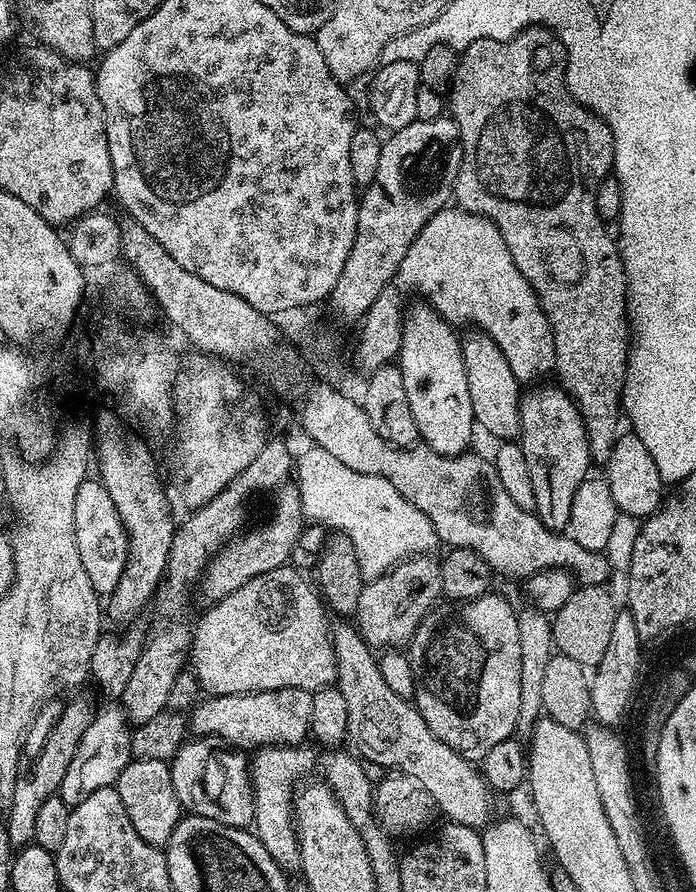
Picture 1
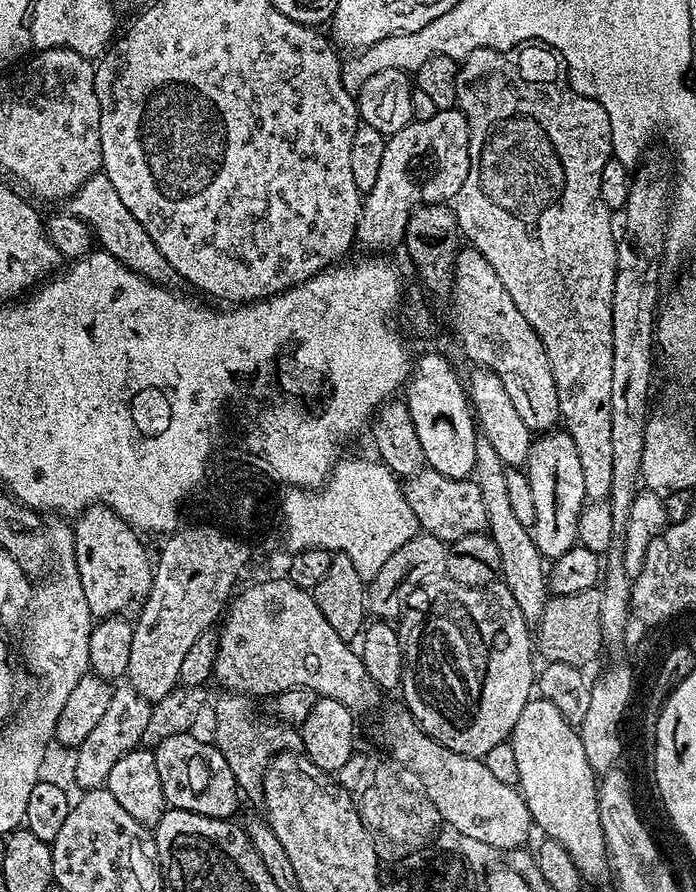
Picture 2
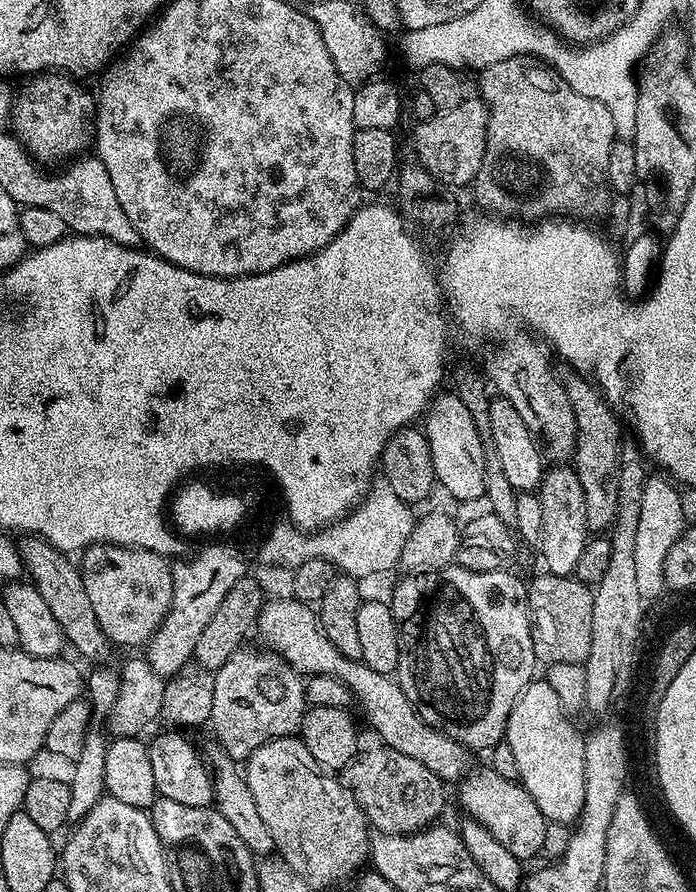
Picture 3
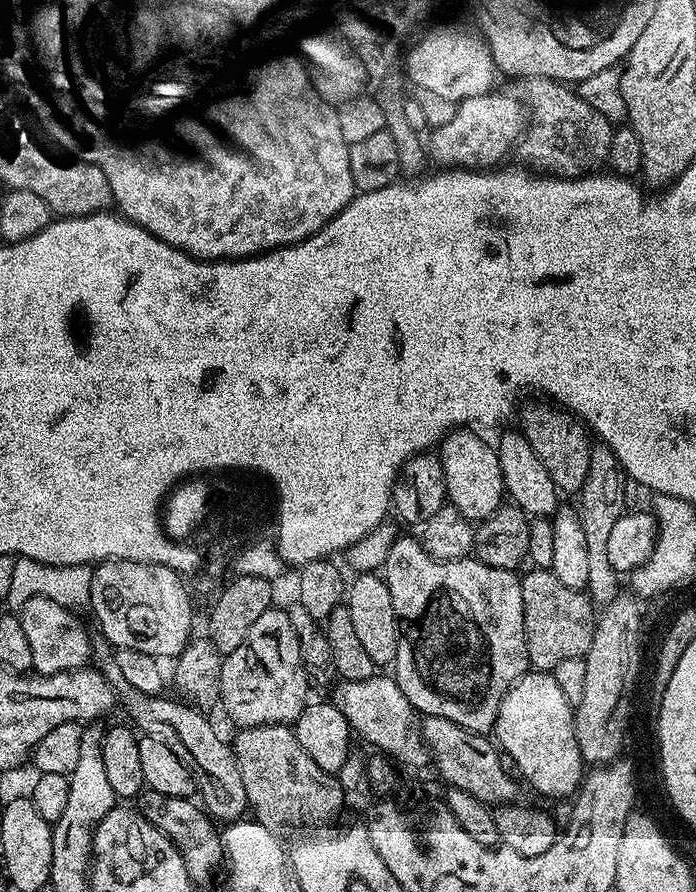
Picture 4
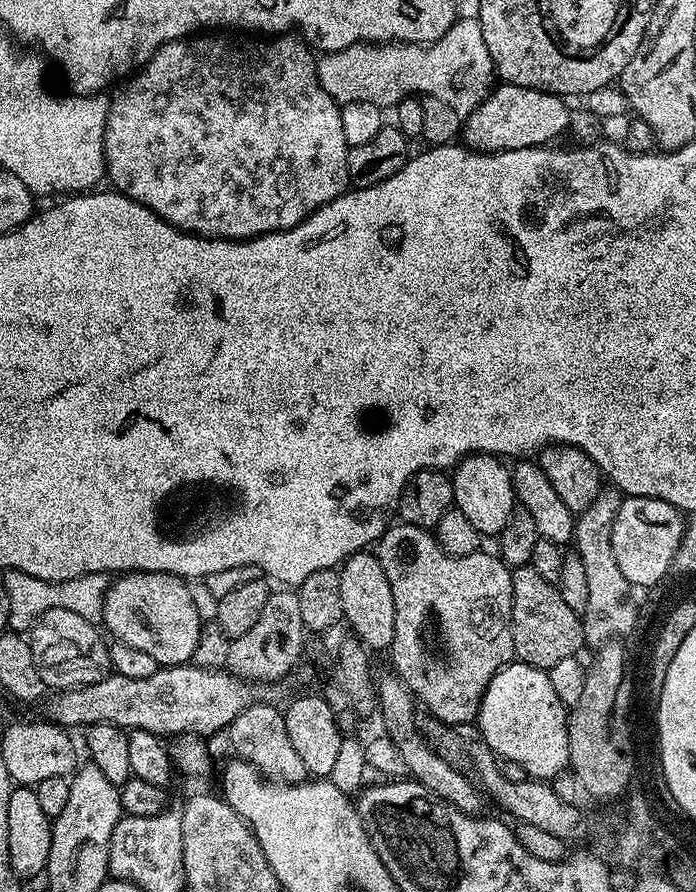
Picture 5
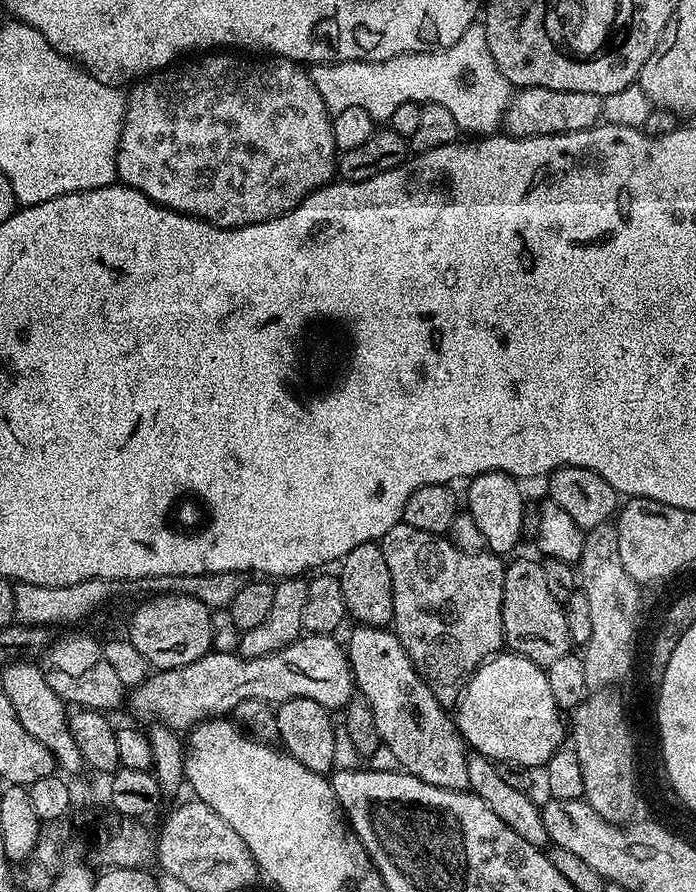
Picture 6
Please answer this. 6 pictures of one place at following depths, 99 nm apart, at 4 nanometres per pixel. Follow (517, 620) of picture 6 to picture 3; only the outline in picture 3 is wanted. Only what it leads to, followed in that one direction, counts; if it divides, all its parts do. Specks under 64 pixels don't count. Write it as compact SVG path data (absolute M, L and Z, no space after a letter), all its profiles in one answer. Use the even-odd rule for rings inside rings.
M543 574L528 584L528 617L532 623L534 654L541 665L558 662L583 664L590 654L590 626L594 622L593 589L575 575Z

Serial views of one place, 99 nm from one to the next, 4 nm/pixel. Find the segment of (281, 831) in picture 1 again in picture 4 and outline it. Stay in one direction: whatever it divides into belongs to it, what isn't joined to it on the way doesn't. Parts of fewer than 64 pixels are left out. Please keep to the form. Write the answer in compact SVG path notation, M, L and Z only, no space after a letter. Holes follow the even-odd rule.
M270 607L246 633L238 650L227 653L221 662L219 703L240 728L263 724L291 725L309 703L308 672L300 653L300 636L283 608Z

